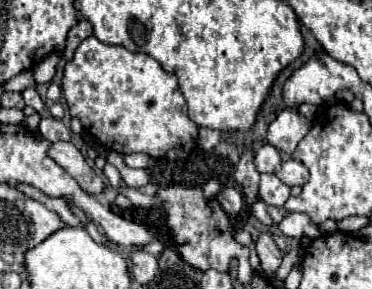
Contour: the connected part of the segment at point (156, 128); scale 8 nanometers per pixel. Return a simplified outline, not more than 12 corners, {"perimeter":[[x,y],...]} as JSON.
{"perimeter":[[79,44],[63,96],[109,150],[181,160],[197,124],[149,54]]}

